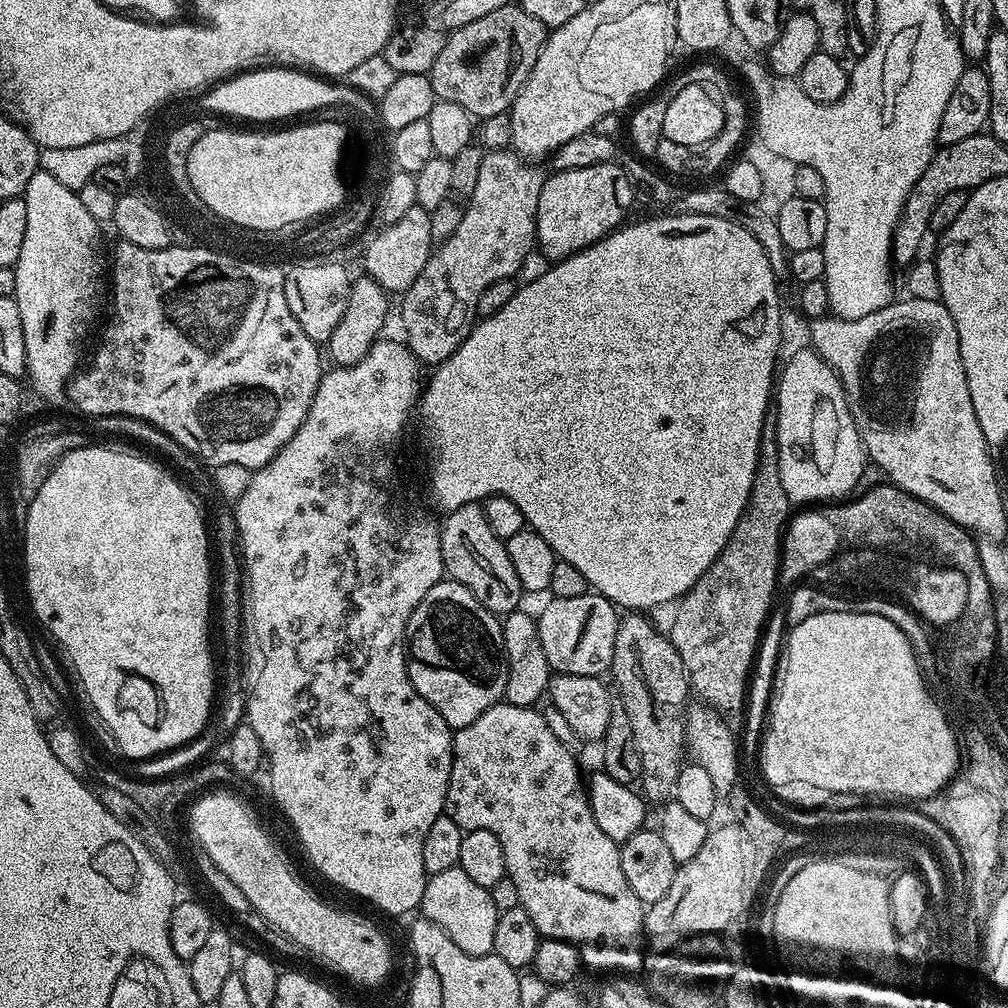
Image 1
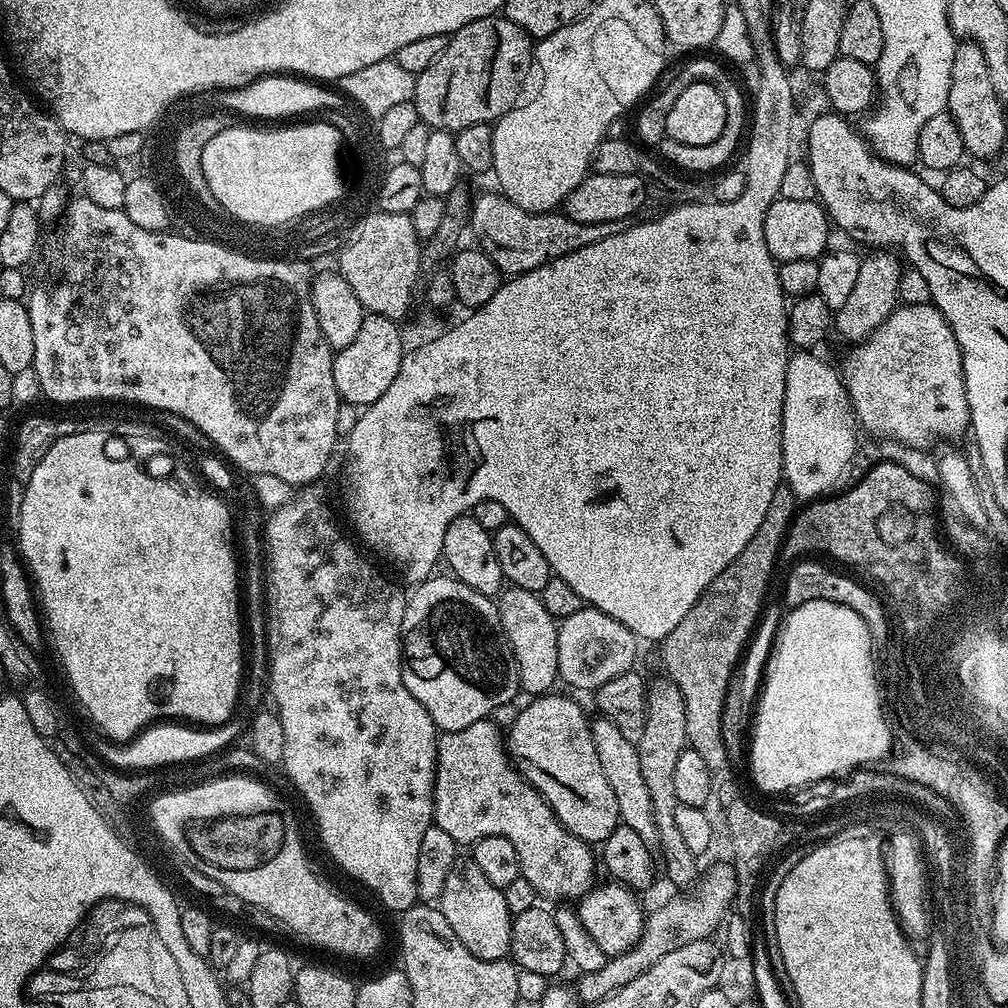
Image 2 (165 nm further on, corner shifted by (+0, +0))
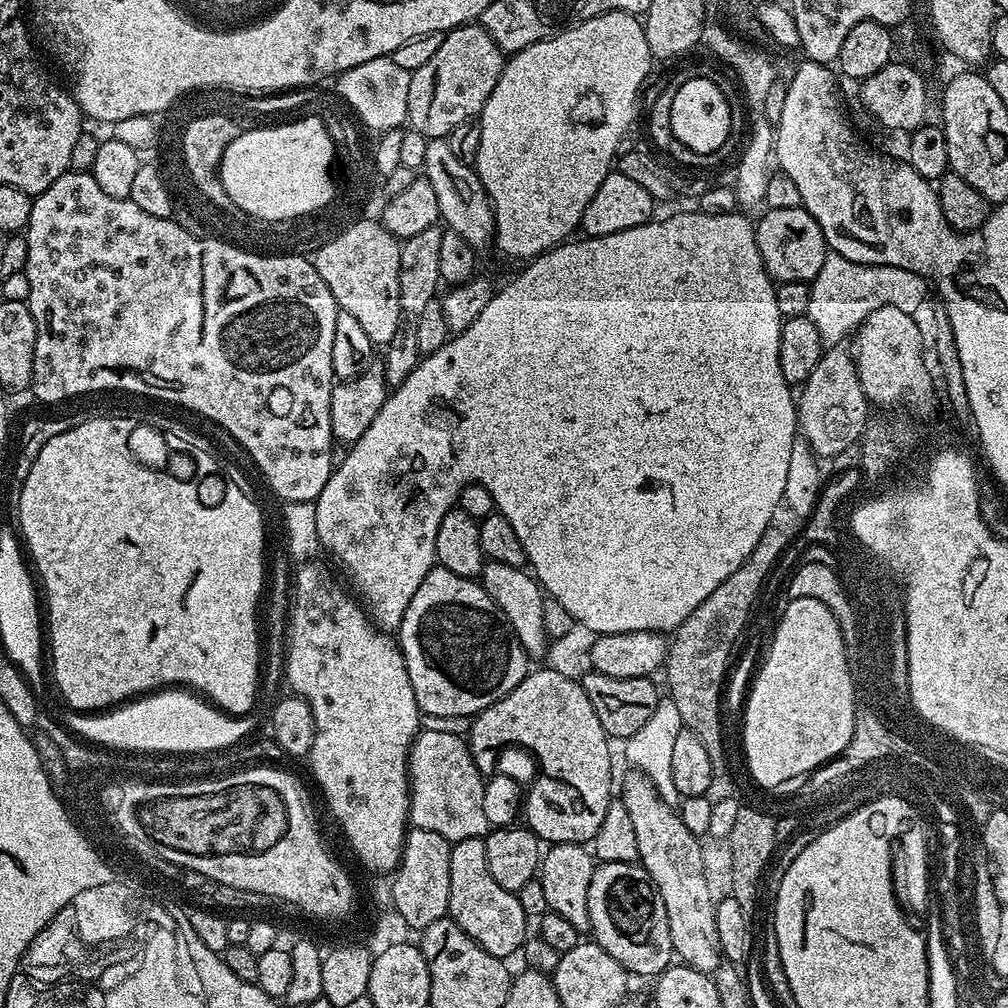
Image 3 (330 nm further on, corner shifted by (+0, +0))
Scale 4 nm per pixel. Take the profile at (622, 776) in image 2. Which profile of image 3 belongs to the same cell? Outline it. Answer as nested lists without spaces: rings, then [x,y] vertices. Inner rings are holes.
[[[635,770],[629,773],[624,780],[624,789],[621,792],[619,789],[618,799],[626,806],[626,814],[630,814],[630,823],[634,825],[634,835],[638,837],[638,863],[644,867],[646,874],[650,874],[666,906],[673,953],[689,968],[715,973],[722,964],[718,930],[714,926],[716,900],[704,873],[701,841],[686,830],[686,822],[682,822],[673,805],[660,798],[650,778]]]

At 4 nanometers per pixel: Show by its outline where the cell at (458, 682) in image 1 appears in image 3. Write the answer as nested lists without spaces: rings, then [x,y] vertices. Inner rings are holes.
[[[439,566],[429,570],[414,598],[410,598],[410,606],[406,606],[398,629],[398,643],[410,674],[410,686],[414,686],[414,698],[425,717],[475,717],[477,712],[486,710],[510,694],[510,690],[514,690],[514,686],[518,686],[530,671],[530,658],[522,650],[510,622],[506,622],[490,594],[486,594],[475,579],[467,580],[458,574],[450,574],[450,570]]]

